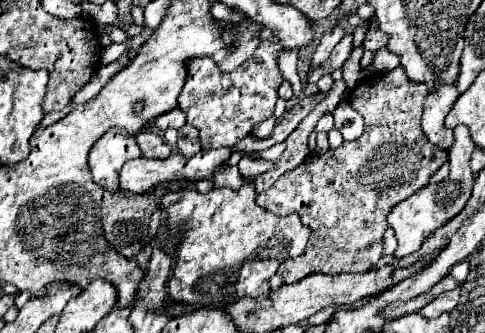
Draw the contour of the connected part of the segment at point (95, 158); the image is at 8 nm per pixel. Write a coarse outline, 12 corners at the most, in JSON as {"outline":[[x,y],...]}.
{"outline":[[109,129],[89,153],[93,181],[119,189],[125,161],[141,157],[133,135]]}

